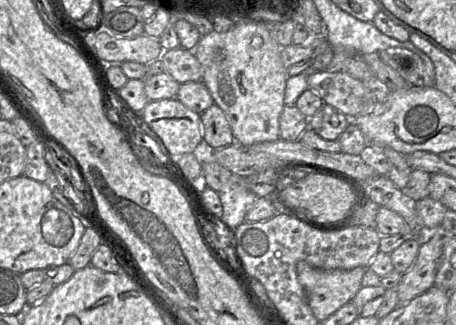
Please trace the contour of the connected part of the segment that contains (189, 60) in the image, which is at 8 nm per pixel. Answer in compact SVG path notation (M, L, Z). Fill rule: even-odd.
M181 47L165 50L161 55L165 73L179 84L202 81L202 67L194 55L193 50Z

